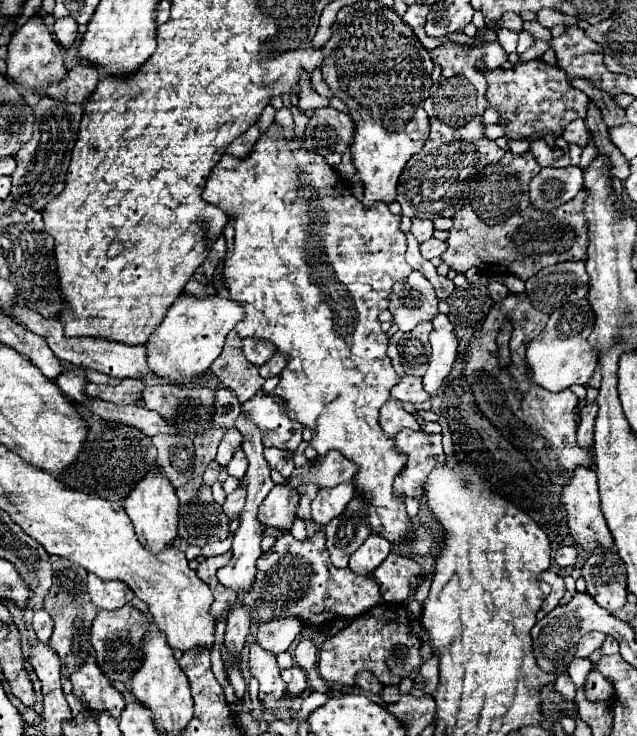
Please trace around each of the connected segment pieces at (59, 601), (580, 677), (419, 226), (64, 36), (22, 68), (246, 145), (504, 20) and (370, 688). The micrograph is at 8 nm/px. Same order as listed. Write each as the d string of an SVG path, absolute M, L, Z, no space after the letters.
M52 556L50 562L52 562L52 572L54 572L54 584L50 588L52 596L48 594L44 598L44 610L54 620L54 634L50 640L50 648L58 654L58 658L62 662L62 674L64 674L62 688L68 694L72 688L70 686L72 672L76 672L86 662L86 658L92 654L92 644L90 644L88 632L90 632L92 620L98 614L98 608L92 604L92 600L88 596L88 590L86 590L86 574L88 572L82 566L62 560L62 558L56 558L56 556Z
M574 658L574 660L564 668L564 672L566 672L568 676L572 676L572 680L574 680L576 686L584 686L586 676L588 676L590 670L592 670L592 662L590 662L588 658Z
M412 218L412 230L410 230L410 232L414 234L414 238L416 238L418 242L424 242L424 240L432 238L434 226L432 226L432 222L430 222L430 220L420 220L420 218Z
M58 18L54 22L54 34L60 46L68 48L74 44L76 36L78 36L78 24L74 18Z
M32 16L16 34L12 34L12 40L8 44L8 58L6 58L6 76L12 78L16 84L20 84L26 92L32 94L46 94L46 88L54 82L60 82L66 78L68 70L64 66L60 46L48 32L44 20L40 16Z
M252 126L248 132L244 132L240 138L236 138L236 140L228 146L226 154L234 156L234 158L248 158L248 154L254 150L254 144L258 142L258 138L260 138L258 126Z
M506 12L498 20L498 28L508 28L508 30L514 30L514 32L522 32L522 18L514 12Z
M362 670L356 674L356 686L362 688L364 692L372 692L372 694L380 694L380 690L382 690L382 684L368 670Z

